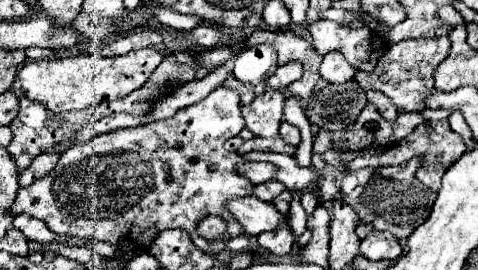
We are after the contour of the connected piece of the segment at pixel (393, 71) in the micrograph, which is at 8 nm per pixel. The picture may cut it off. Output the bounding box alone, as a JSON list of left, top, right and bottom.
[353,37,451,113]

